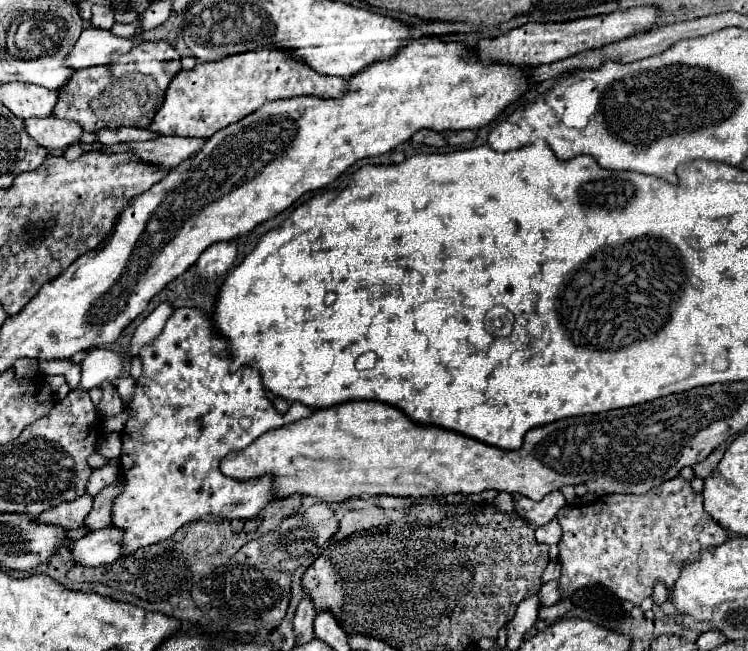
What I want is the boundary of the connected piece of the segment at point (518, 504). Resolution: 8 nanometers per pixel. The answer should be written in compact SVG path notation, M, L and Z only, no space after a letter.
M553 491L551 495L545 495L541 501L531 501L525 495L513 495L515 499L515 511L527 519L533 527L549 523L557 511L565 505L565 497L559 491Z

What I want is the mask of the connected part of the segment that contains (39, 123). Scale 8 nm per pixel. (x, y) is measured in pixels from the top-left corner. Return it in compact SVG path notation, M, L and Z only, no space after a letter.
M57 117L47 119L25 119L25 129L41 147L53 149L67 149L71 143L79 141L83 129L75 121L65 121Z

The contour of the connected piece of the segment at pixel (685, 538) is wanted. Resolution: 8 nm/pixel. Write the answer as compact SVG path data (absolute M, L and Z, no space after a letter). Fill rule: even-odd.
M683 477L669 479L667 483L651 489L647 495L603 495L587 505L563 507L557 519L563 529L563 537L559 541L561 593L571 595L577 589L599 583L611 589L619 599L627 599L633 605L641 605L645 597L651 597L657 583L665 583L667 591L671 593L671 587L687 563L697 561L701 551L719 547L727 541L727 529L711 519L711 515L703 509L703 497L695 493L691 483Z

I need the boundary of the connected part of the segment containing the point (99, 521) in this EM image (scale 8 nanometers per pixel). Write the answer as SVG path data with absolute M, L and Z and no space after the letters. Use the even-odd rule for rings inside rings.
M117 481L113 485L107 485L93 499L93 509L91 509L91 515L87 515L87 519L83 521L83 529L97 531L111 525L111 505L113 505L113 499L121 493L121 489L123 489L123 483Z

